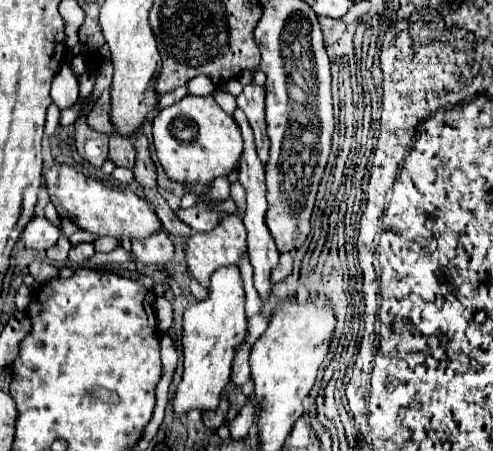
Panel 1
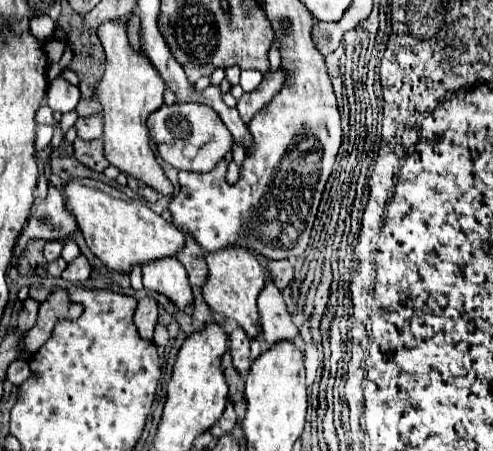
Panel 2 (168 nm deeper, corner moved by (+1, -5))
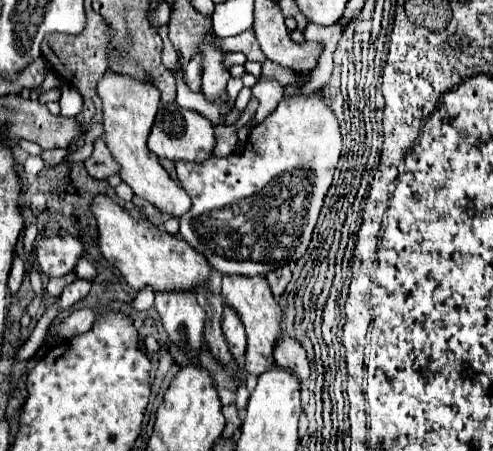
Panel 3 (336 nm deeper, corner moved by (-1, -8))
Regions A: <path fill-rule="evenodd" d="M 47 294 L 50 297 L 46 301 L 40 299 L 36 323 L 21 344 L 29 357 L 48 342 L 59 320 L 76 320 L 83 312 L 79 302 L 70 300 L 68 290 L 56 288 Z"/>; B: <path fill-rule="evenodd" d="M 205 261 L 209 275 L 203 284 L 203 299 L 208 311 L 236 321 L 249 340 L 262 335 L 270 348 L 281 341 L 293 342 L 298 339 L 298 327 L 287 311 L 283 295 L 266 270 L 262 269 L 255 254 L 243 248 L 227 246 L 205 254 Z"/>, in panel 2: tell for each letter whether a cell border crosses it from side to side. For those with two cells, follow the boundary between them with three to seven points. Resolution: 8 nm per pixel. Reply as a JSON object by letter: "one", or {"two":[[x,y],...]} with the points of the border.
{"A":"one","B":{"two":[[268,275],[256,300],[261,334]]}}

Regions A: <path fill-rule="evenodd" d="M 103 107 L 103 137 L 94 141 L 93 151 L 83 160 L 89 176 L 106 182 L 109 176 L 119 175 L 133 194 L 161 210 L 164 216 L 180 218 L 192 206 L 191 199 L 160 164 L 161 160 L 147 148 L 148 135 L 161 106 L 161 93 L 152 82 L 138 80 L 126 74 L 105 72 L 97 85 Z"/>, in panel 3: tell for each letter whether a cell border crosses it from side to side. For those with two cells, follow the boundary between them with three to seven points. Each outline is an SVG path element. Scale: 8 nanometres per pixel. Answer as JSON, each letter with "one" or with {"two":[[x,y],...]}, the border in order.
{"A":{"two":[[103,137],[103,142],[111,157],[119,165],[117,173]]}}

